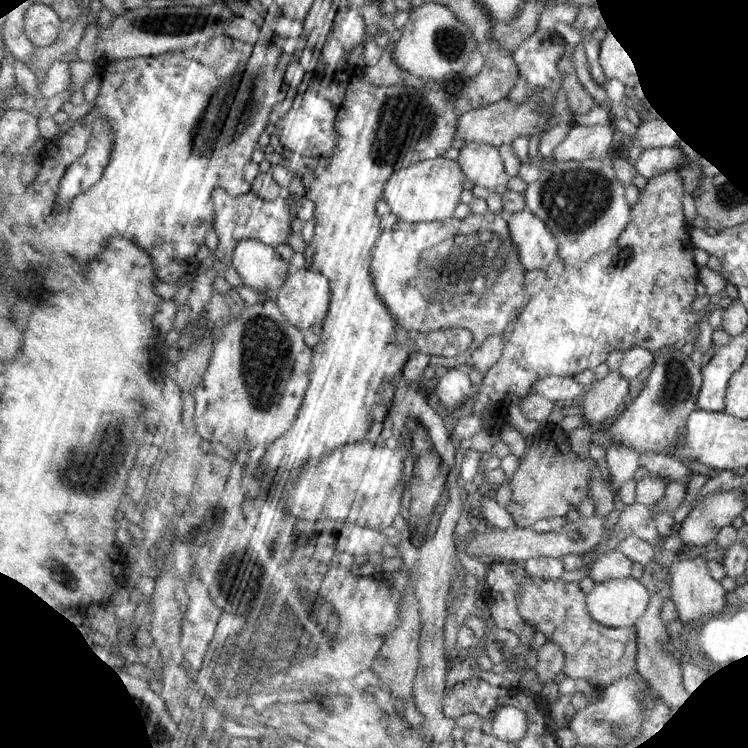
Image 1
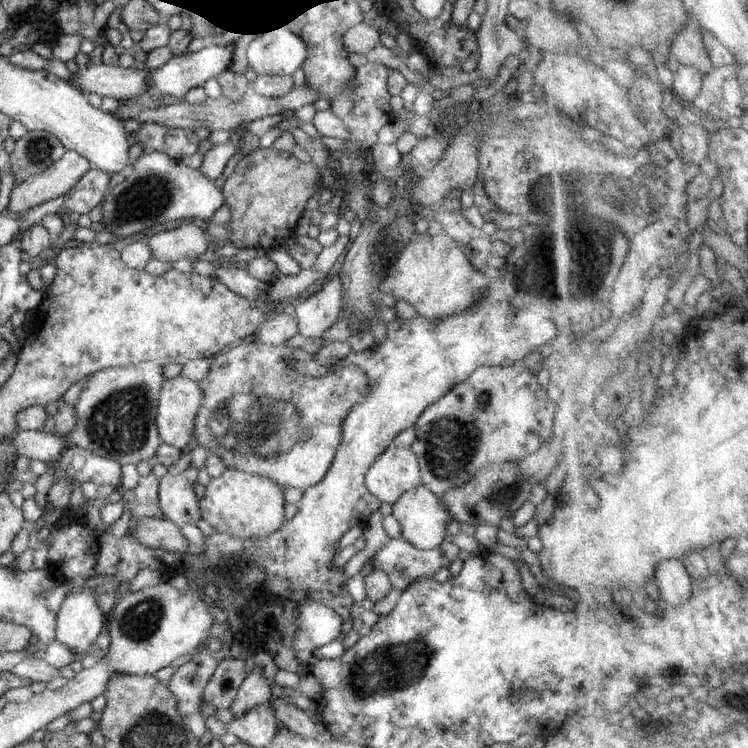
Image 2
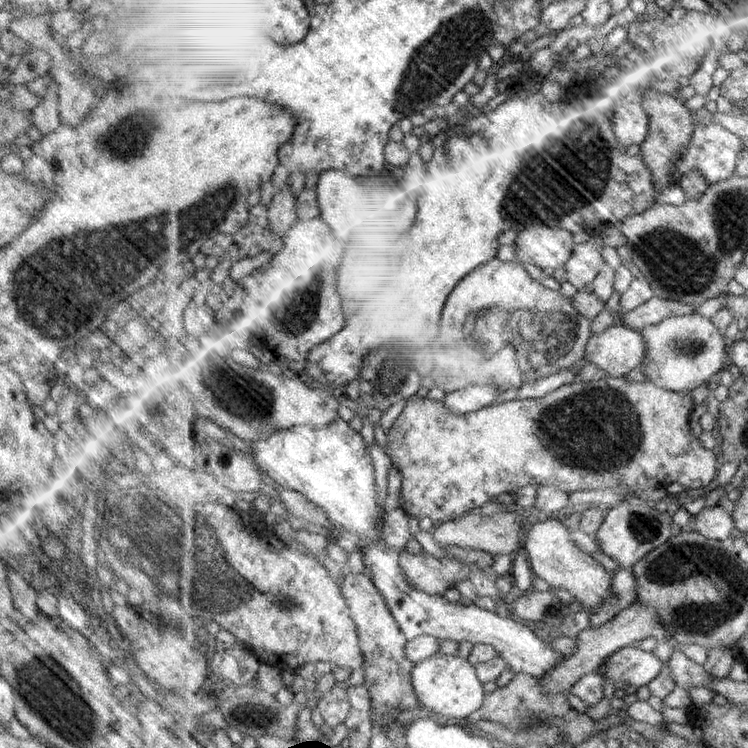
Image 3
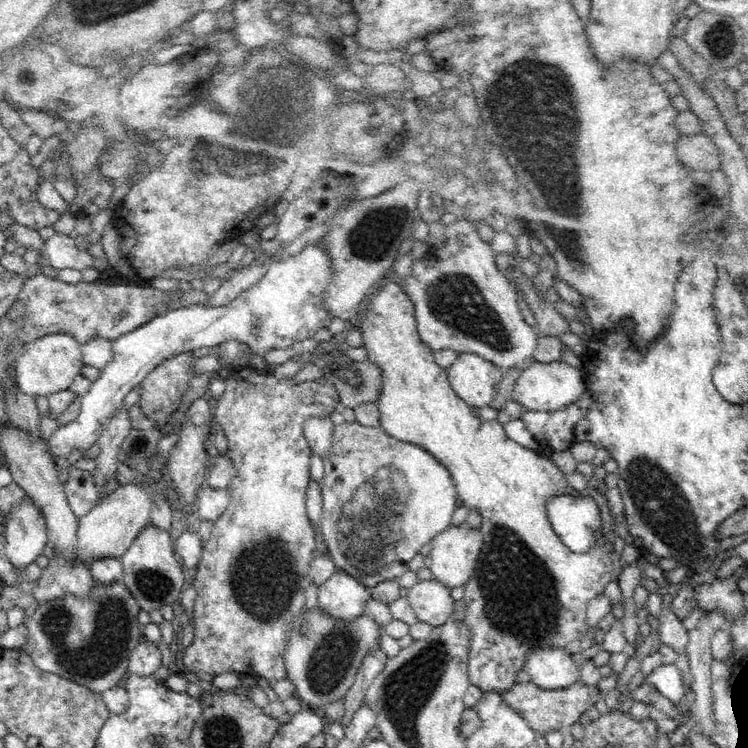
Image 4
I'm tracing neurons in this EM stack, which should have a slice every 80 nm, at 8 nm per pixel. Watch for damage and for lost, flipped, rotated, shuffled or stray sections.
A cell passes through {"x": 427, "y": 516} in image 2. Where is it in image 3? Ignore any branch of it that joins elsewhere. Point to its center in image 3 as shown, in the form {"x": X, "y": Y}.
{"x": 345, "y": 205}

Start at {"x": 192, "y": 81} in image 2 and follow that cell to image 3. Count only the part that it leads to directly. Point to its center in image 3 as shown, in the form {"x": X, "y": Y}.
{"x": 637, "y": 667}

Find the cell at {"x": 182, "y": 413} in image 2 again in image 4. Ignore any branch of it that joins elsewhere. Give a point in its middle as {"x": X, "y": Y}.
{"x": 340, "y": 598}

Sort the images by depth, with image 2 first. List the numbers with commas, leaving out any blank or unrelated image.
2, 1, 4, 3

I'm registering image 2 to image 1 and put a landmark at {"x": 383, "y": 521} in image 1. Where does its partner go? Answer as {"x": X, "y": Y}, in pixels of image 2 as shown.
{"x": 440, "y": 242}

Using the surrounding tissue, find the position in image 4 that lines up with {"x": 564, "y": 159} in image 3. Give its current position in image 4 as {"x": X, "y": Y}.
{"x": 534, "y": 603}

